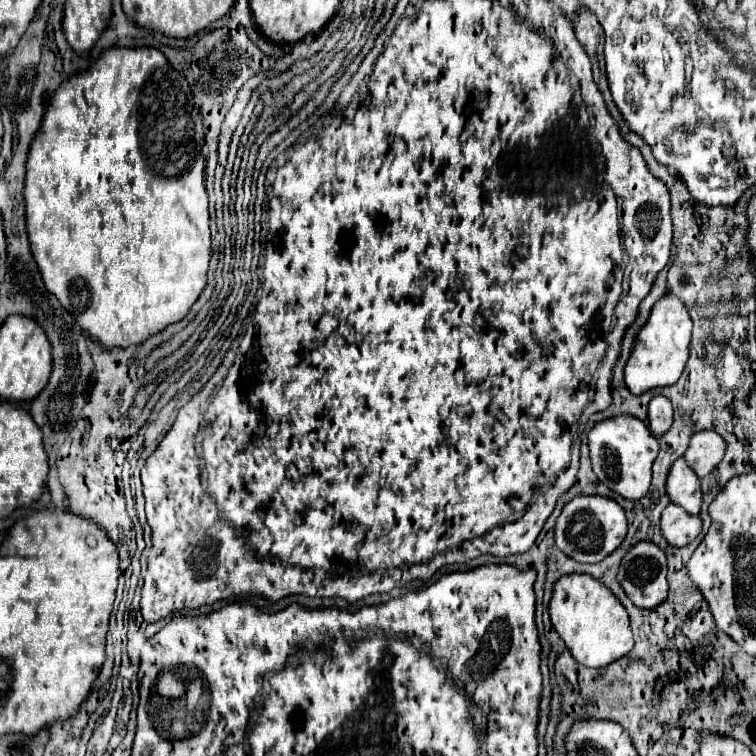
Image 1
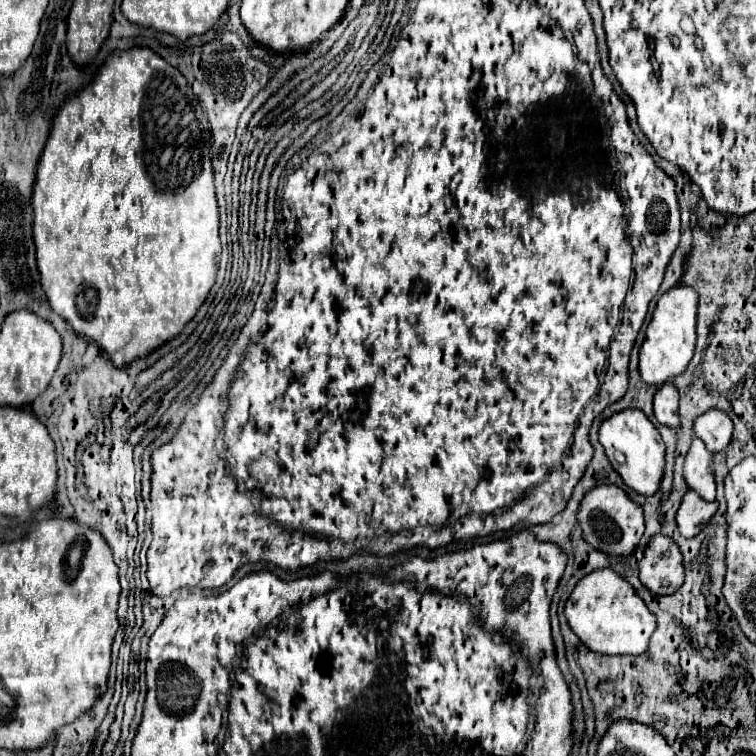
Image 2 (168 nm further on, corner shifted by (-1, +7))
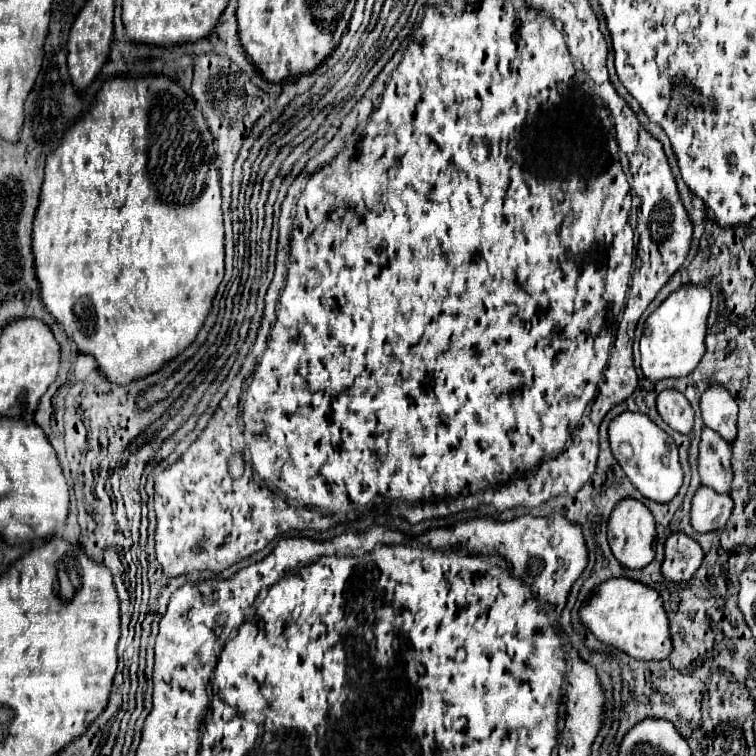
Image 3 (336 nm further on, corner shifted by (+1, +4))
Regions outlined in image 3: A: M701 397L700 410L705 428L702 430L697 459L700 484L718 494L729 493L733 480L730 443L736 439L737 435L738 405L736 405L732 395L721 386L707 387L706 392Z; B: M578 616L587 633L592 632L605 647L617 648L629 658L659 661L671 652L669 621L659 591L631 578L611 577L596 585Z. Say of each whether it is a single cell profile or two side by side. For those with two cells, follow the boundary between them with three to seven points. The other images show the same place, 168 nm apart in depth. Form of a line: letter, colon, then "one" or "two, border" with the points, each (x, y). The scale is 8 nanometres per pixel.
A: two, border (705, 428), (713, 429), (729, 443)
B: one

